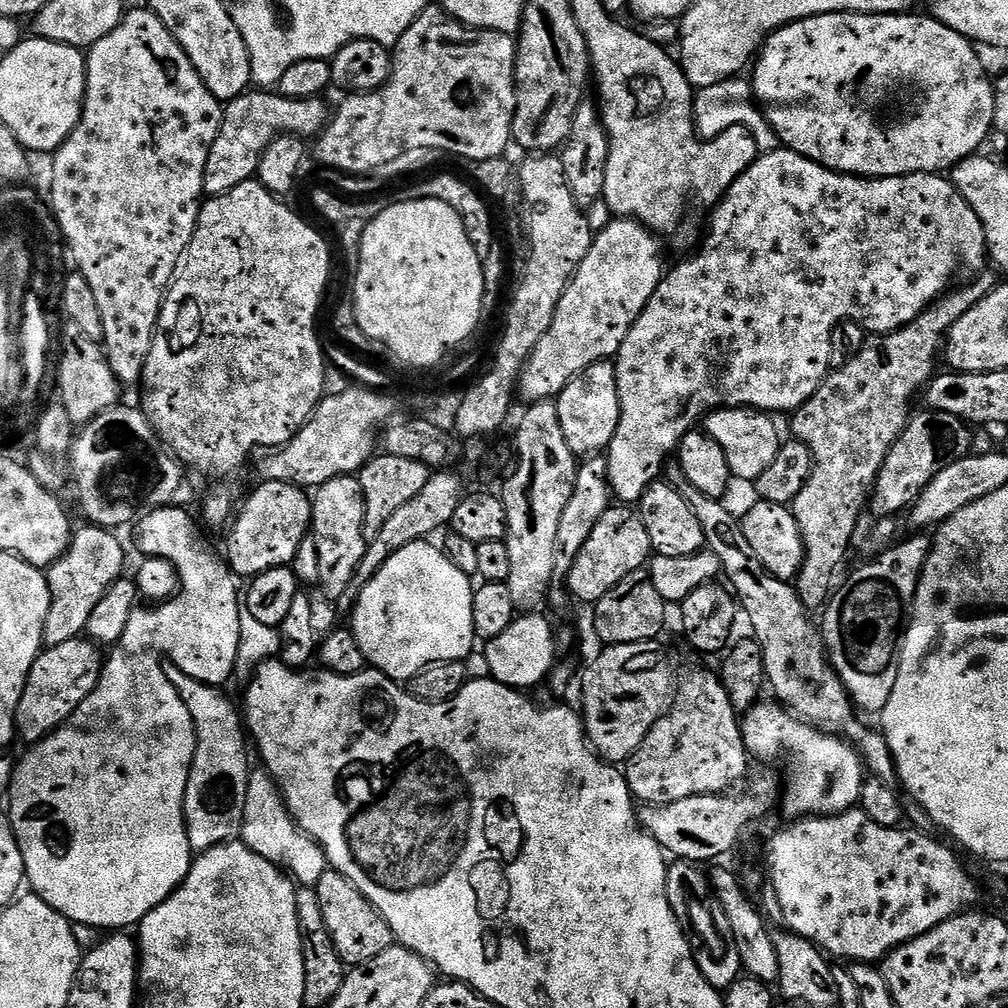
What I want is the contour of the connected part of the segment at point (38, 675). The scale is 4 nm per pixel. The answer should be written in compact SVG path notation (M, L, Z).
M87 638L67 640L61 644L52 644L41 651L26 678L22 698L16 711L16 735L21 741L40 742L57 728L67 724L68 720L86 698L98 686L100 671L104 669L105 657L100 656L101 649Z

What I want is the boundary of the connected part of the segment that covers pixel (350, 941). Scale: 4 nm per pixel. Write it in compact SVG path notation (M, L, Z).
M324 872L315 889L322 906L326 930L345 965L365 964L378 958L378 954L382 954L387 948L393 947L394 937L382 914L378 914L376 907L340 872Z

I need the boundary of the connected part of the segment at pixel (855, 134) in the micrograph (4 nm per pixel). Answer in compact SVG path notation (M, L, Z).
M831 12L805 20L795 20L771 33L758 53L754 64L756 69L753 70L752 76L750 75L750 83L755 99L783 147L818 162L824 168L865 178L909 176L915 172L944 174L967 156L975 156L983 149L980 147L983 146L984 139L987 138L988 132L993 131L994 90L993 81L990 76L988 80L987 74L984 73L984 64L976 53L979 52L977 45L927 15L912 15L916 14L867 16L865 12Z

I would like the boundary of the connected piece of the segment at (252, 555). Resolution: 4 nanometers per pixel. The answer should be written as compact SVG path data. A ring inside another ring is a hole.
M269 480L259 486L261 488L254 489L245 504L243 501L230 524L232 533L228 536L226 561L240 578L291 565L298 546L312 527L312 496L305 489L281 480Z

